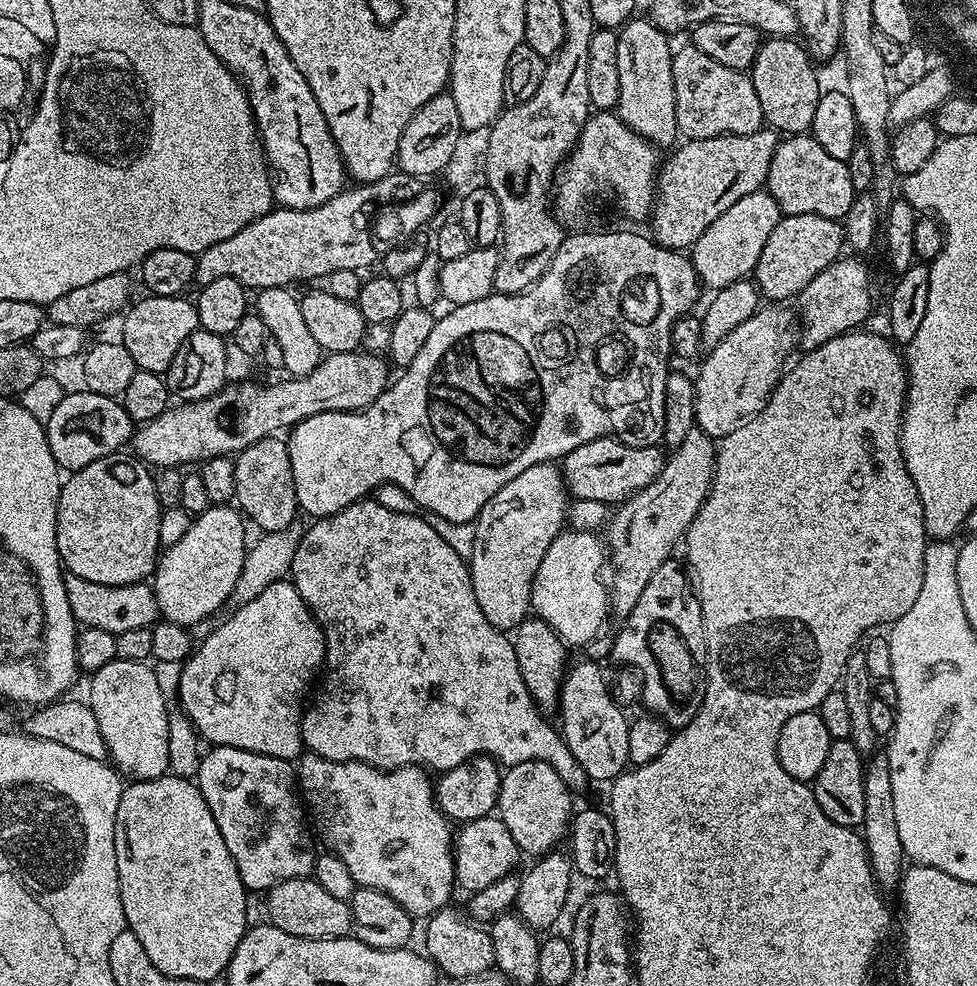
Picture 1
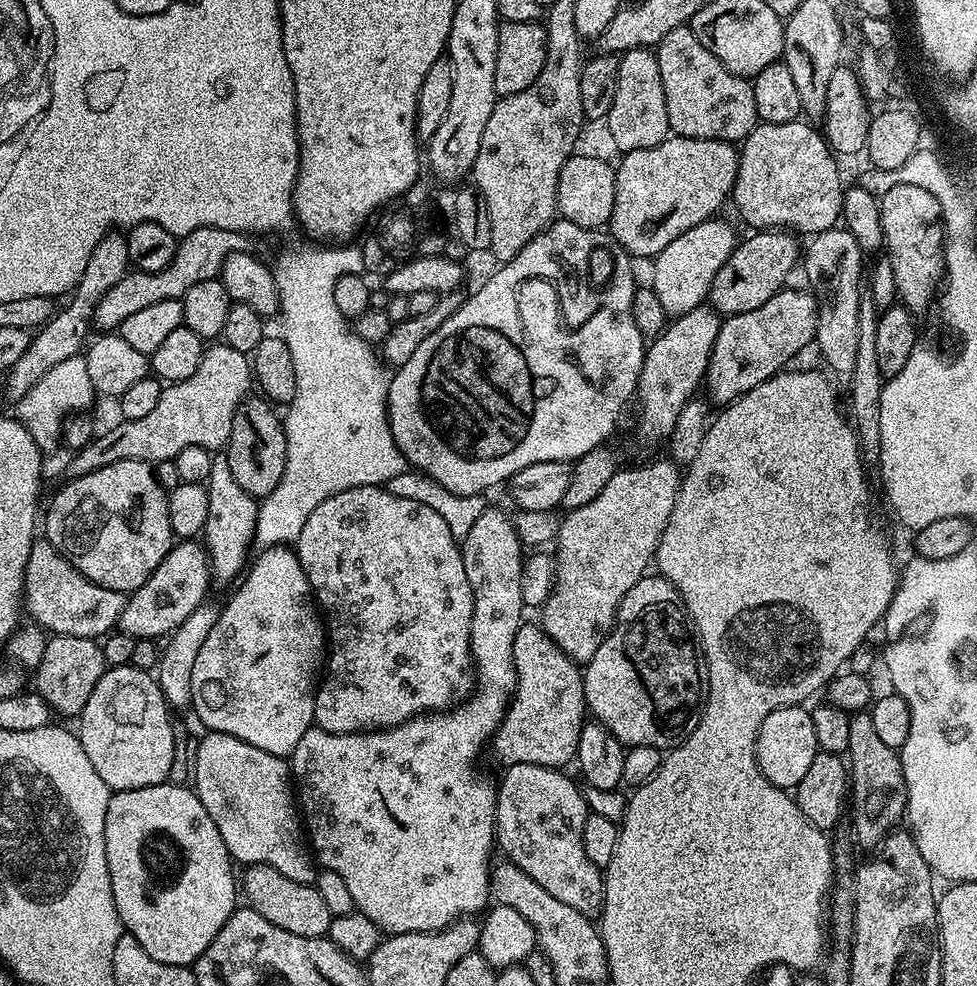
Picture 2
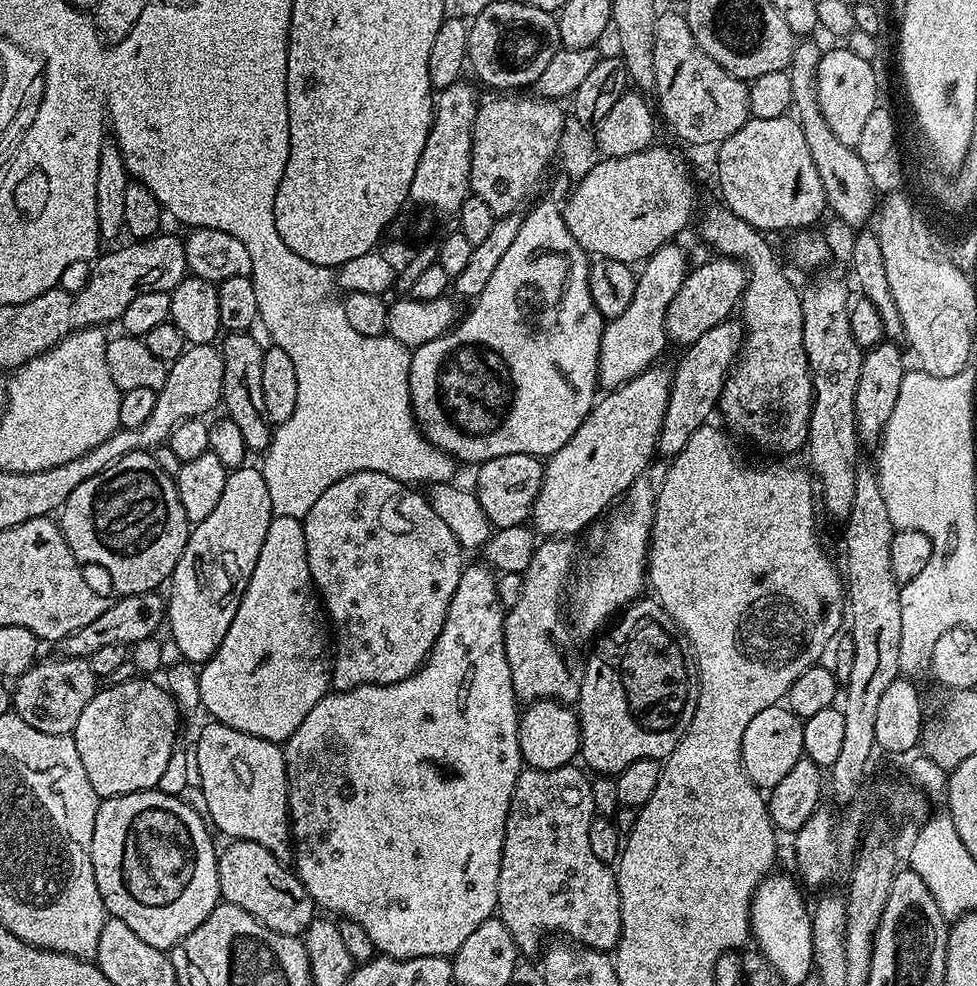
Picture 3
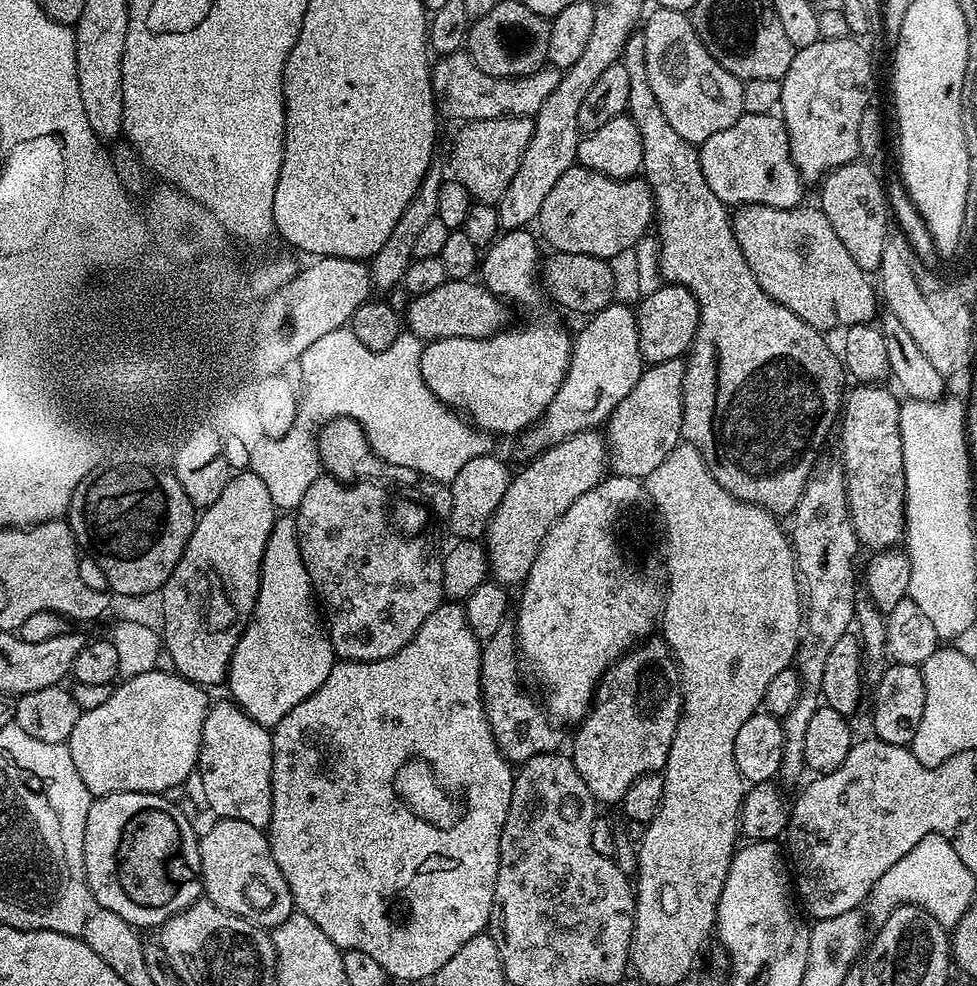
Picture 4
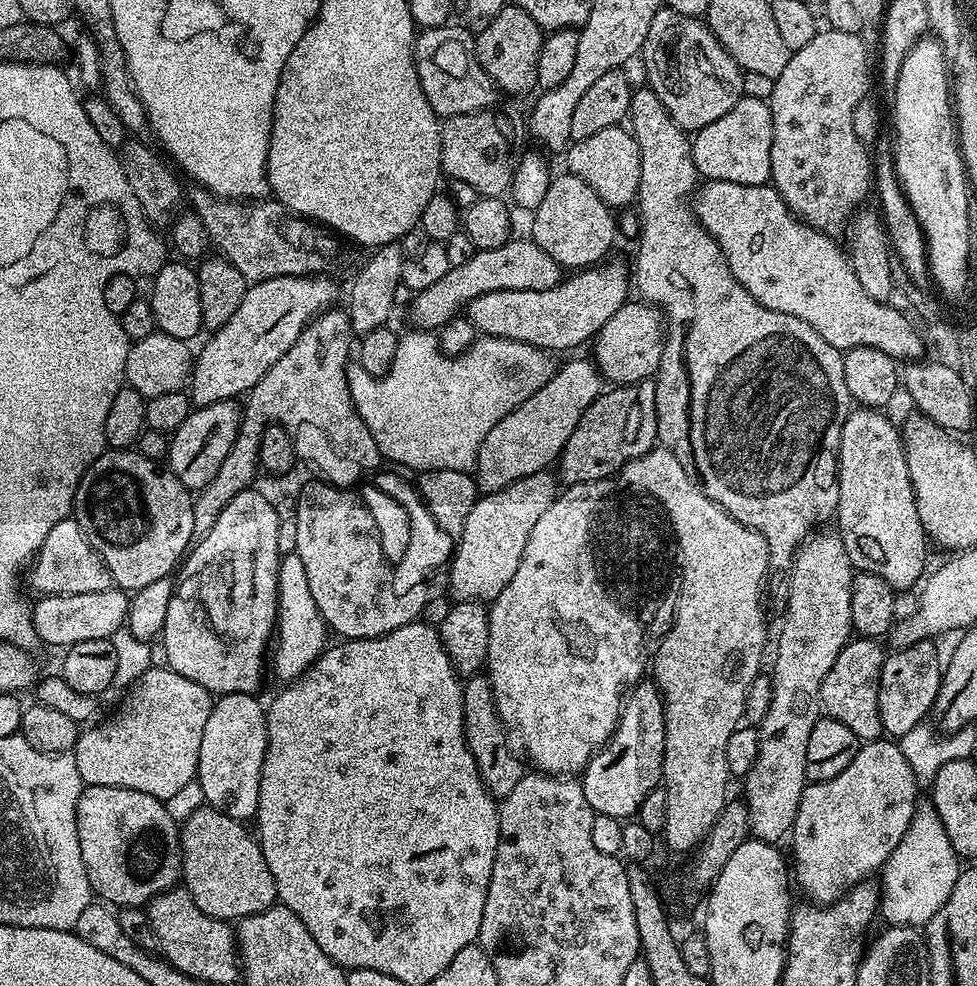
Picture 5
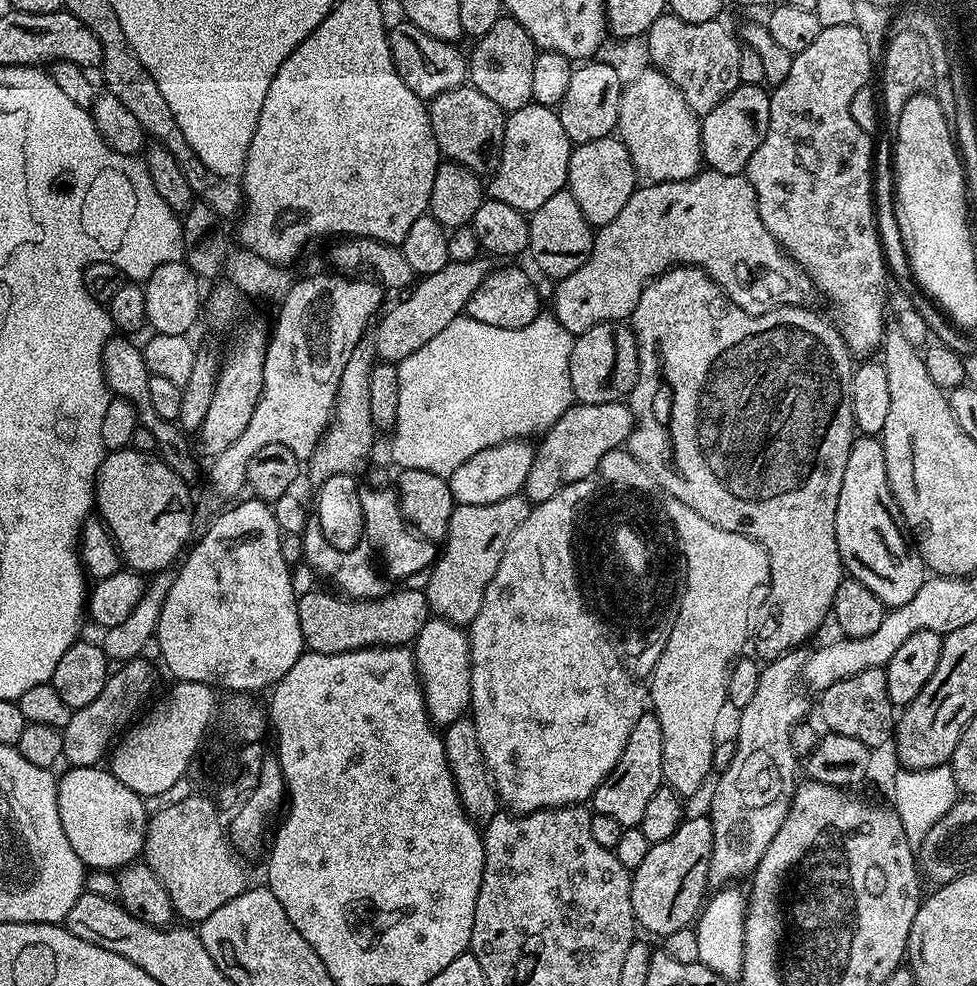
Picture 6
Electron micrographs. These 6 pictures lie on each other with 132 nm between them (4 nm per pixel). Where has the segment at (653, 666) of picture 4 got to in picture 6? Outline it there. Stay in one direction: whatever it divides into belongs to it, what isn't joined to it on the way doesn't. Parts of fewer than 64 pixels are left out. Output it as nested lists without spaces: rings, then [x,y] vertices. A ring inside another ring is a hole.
[[[646,714],[638,718],[634,730],[630,730],[626,750],[622,750],[622,758],[618,758],[614,770],[610,770],[610,774],[606,774],[604,781],[594,790],[590,804],[595,814],[607,814],[624,828],[640,827],[646,805],[664,784],[663,741],[662,726],[658,726],[656,715]]]

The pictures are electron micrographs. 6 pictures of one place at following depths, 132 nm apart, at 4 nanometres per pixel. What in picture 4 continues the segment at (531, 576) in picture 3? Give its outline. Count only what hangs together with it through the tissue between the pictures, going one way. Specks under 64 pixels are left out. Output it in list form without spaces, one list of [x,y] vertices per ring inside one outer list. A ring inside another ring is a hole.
[[[505,622],[483,641],[480,649],[480,689],[484,695],[484,713],[494,734],[494,742],[500,753],[513,766],[525,764],[538,754],[554,752],[561,747],[561,725],[554,722],[551,715],[548,717],[524,693],[524,688],[520,685],[520,676],[516,673],[516,660],[518,664],[516,625]]]

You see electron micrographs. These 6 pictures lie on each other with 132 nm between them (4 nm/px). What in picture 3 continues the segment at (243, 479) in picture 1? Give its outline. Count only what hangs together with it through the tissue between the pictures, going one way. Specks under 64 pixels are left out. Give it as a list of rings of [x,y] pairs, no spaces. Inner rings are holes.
[[[230,332],[223,337],[224,344],[219,345],[224,359],[222,376],[222,408],[228,411],[234,427],[240,431],[240,440],[257,454],[263,453],[272,440],[274,431],[266,414],[266,398],[262,394],[262,358],[265,349],[248,332]]]

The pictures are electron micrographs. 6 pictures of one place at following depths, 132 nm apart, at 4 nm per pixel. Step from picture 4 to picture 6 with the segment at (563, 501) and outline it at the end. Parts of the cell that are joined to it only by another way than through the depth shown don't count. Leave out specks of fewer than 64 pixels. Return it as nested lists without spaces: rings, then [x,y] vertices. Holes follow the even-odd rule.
[[[523,494],[502,498],[502,502],[490,502],[486,506],[457,504],[453,508],[448,534],[426,576],[429,606],[437,617],[449,620],[451,624],[471,625],[482,608],[482,594],[486,594],[486,586],[490,578],[494,578],[498,562],[502,562],[510,534],[526,522],[532,510],[533,505]]]

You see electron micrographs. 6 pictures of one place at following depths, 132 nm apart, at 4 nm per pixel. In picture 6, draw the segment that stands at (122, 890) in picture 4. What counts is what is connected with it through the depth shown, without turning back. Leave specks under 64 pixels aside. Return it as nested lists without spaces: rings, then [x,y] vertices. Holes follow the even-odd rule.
[[[69,767],[67,771],[59,773],[56,781],[58,818],[62,822],[62,830],[66,830],[66,838],[70,838],[70,846],[74,846],[74,854],[78,854],[78,858],[88,870],[94,868],[118,870],[133,863],[144,851],[144,835],[150,819],[150,815],[144,809],[145,797],[124,786],[107,767]]]

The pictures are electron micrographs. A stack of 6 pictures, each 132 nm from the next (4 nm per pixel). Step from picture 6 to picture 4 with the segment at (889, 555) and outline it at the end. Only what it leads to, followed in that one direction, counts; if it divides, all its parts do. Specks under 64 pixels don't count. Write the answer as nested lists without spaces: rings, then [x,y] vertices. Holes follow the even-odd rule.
[[[856,384],[847,389],[842,400],[842,423],[839,425],[840,444],[844,447],[844,481],[848,484],[848,509],[852,512],[852,528],[856,539],[871,550],[892,550],[905,539],[904,518],[904,459],[900,433],[900,405],[897,393],[880,384]]]

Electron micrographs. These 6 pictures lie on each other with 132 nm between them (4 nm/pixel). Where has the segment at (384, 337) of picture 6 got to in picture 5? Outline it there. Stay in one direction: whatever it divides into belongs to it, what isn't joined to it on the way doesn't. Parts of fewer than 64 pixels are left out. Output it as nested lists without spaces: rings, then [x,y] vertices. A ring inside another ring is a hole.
[[[530,238],[508,240],[494,250],[478,250],[469,261],[462,266],[454,266],[434,286],[426,286],[426,290],[415,293],[412,304],[412,320],[417,329],[439,330],[449,320],[457,319],[456,312],[482,294],[494,293],[495,290],[546,290],[552,289],[562,279],[560,264],[552,258],[536,242]]]

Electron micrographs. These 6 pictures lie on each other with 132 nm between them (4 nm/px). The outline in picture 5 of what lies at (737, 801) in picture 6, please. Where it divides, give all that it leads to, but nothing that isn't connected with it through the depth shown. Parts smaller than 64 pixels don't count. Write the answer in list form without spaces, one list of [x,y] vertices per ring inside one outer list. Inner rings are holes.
[[[816,530],[812,535],[801,544],[796,552],[796,559],[792,561],[790,575],[788,580],[788,609],[784,612],[784,625],[780,628],[780,637],[776,640],[776,661],[772,664],[770,675],[772,677],[772,697],[770,698],[770,708],[766,710],[766,716],[762,718],[762,722],[758,726],[760,737],[756,743],[756,757],[752,763],[752,768],[748,775],[743,777],[744,796],[742,802],[748,807],[748,826],[751,835],[758,840],[769,842],[779,842],[786,834],[791,833],[792,823],[798,814],[798,802],[804,793],[806,777],[806,742],[810,738],[810,730],[814,730],[814,722],[821,719],[822,709],[820,706],[820,687],[822,686],[822,678],[826,678],[826,674],[830,674],[830,666],[834,666],[834,658],[838,658],[838,654],[844,649],[850,637],[853,635],[852,619],[850,618],[850,594],[852,593],[852,577],[854,569],[850,558],[846,554],[846,546],[842,542],[839,531],[831,530],[832,532],[824,532],[828,530]]]

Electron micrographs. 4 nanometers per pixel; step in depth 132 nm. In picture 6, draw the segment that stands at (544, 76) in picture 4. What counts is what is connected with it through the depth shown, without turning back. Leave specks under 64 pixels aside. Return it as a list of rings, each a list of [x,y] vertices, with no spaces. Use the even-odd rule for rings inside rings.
[[[407,22],[393,27],[388,33],[388,41],[394,66],[402,82],[406,82],[406,86],[410,86],[410,90],[414,90],[421,100],[430,102],[438,94],[465,87],[468,80],[468,56],[460,53],[455,43],[434,38],[426,34],[426,30],[418,30],[418,26]]]

